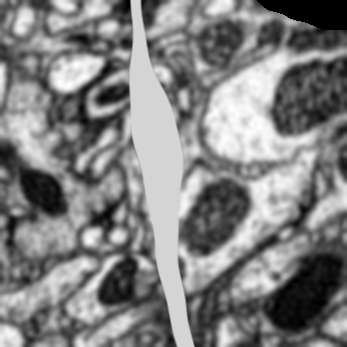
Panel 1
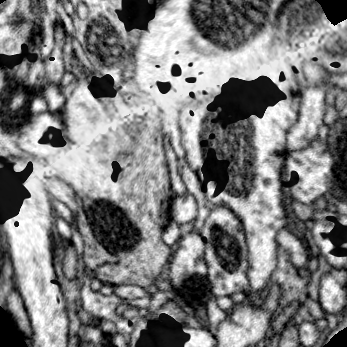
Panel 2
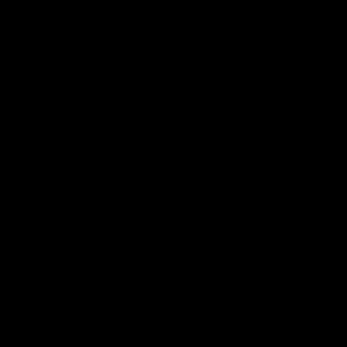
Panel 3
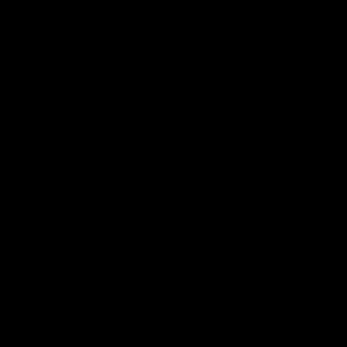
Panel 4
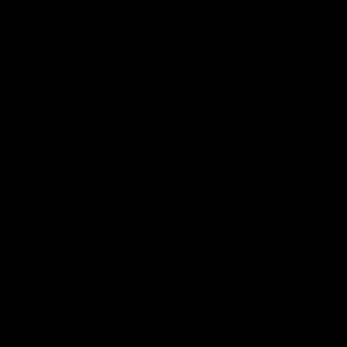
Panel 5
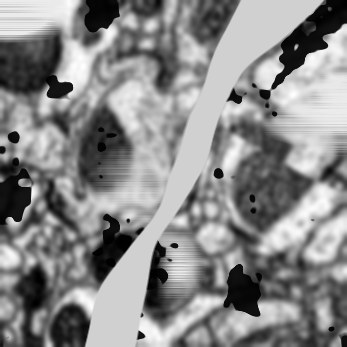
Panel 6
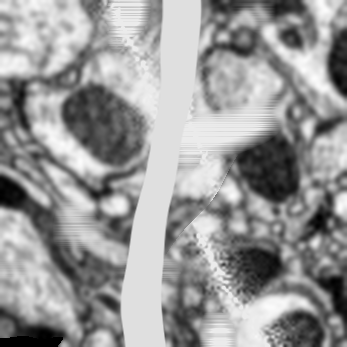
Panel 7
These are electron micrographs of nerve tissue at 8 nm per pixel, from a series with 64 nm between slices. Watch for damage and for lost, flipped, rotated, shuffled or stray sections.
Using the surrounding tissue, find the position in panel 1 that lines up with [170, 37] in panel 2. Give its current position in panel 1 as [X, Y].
[268, 77]

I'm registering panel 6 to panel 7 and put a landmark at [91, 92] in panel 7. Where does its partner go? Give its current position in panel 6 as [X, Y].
[254, 126]

